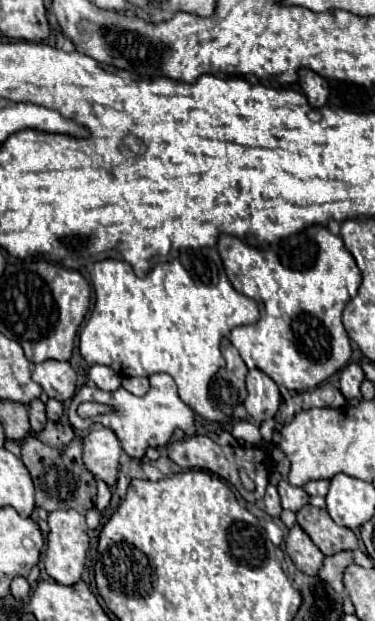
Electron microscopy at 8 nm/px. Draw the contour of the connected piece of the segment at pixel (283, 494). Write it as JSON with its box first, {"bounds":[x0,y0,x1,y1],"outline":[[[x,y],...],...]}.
{"bounds":[278,481,308,511],"outline":[[[280,481],[278,483],[278,493],[282,499],[282,507],[290,509],[290,511],[298,511],[308,503],[308,493],[302,487],[294,487],[288,481]]]}

